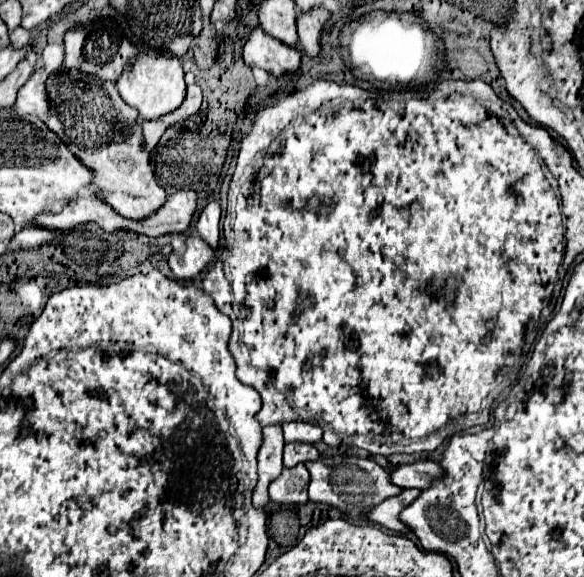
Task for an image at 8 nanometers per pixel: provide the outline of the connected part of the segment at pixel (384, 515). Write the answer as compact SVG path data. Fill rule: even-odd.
M403 489L399 495L389 497L385 501L381 501L379 505L375 505L373 509L367 511L367 519L371 519L373 523L379 523L385 529L391 529L395 533L405 533L409 535L411 531L401 525L401 521L397 521L397 513L401 513L401 509L405 509L405 505L413 503L413 499L419 495L419 489Z

